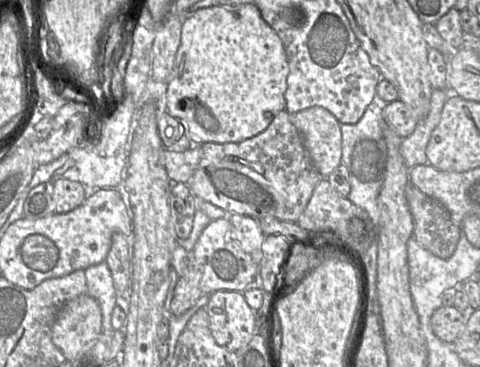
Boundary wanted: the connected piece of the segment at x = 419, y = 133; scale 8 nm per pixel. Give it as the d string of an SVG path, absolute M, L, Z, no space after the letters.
M449 86L445 89L432 89L428 113L418 120L413 133L409 137L402 138L400 153L409 169L428 163L426 156L428 142L433 130L440 122L446 100L453 96L459 95Z

